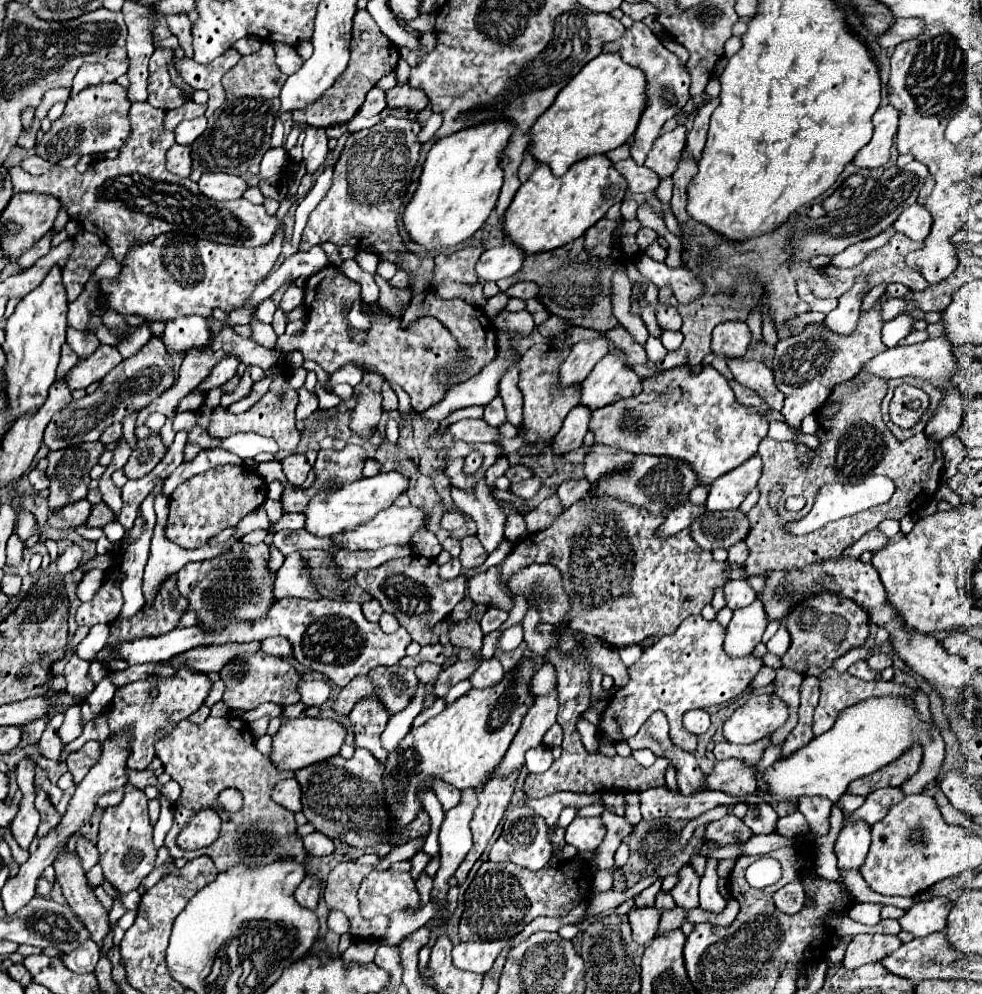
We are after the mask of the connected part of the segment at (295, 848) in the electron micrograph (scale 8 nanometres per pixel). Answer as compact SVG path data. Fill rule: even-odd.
M210 716L204 724L192 724L190 720L178 722L176 730L172 730L168 738L156 742L156 756L162 760L164 770L172 776L172 780L182 788L180 798L174 802L174 824L164 838L164 846L168 848L170 858L194 860L198 856L210 856L218 872L226 872L236 864L258 868L282 858L294 858L304 864L306 850L302 838L296 832L294 814L282 806L276 806L270 798L272 788L280 780L294 778L294 772L282 772L268 764L266 756L256 750L256 738L242 718ZM226 788L236 788L242 794L246 808L240 808L234 814L226 814L222 810L222 832L212 846L196 852L178 850L176 834L184 828L184 822L188 822L196 810L218 804L218 794Z

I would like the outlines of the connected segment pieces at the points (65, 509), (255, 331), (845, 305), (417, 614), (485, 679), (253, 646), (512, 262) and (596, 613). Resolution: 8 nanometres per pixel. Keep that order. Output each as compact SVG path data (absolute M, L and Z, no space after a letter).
M78 500L74 504L62 506L56 512L48 512L48 526L52 528L60 528L60 530L68 530L74 526L80 526L86 522L88 514L90 514L92 504L86 500Z
M256 311L253 312L250 320L250 326L252 329L252 340L254 342L258 342L260 346L264 346L264 348L274 348L276 346L276 340L278 340L278 336L276 336L276 332L272 330L272 326L270 324L262 324L256 318Z
M860 278L860 282L856 282L856 290L852 290L852 294L844 294L844 298L840 298L838 308L832 310L824 318L824 322L822 322L824 328L828 328L830 332L836 332L840 336L852 334L856 330L856 324L860 318L860 304L862 304L860 286L864 286L864 278Z
M418 554L384 562L376 570L360 570L360 574L356 574L356 582L380 602L384 612L392 612L400 626L404 626L418 644L438 642L432 628L454 610L454 606L464 598L466 590L466 578L458 576L454 580L440 580L438 564L432 558L420 558Z
M496 658L492 660L482 660L478 670L472 674L470 682L474 688L482 690L482 688L490 688L490 686L496 686L500 680L504 678L504 670L500 666L500 662Z
M248 642L244 646L200 646L196 650L188 650L184 654L178 654L174 658L168 660L168 664L174 668L174 670L180 670L180 668L188 668L188 670L196 670L196 672L204 672L204 674L210 674L210 672L216 672L220 670L220 666L224 666L224 662L228 662L228 658L240 654L240 650L260 650L260 644L258 642Z
M510 242L500 244L492 250L482 252L478 264L476 264L476 276L478 282L496 282L500 278L508 278L520 270L524 262L524 254L516 250Z
M592 492L588 500L576 502L576 506L570 506L564 510L552 526L548 526L542 532L530 534L522 538L512 554L506 556L506 560L494 568L490 568L486 574L474 574L470 578L470 600L474 604L498 604L502 610L510 610L512 600L504 594L504 590L498 586L498 578L508 582L508 578L532 564L554 564L562 572L564 580L564 590L568 592L572 600L572 618L570 618L570 628L588 636L596 636L604 640L606 644L620 648L620 646L630 646L630 644L640 644L648 636L666 636L674 634L676 628L682 624L684 618L702 612L706 604L712 602L714 590L722 586L726 580L736 580L736 578L746 578L748 574L744 570L730 572L726 562L716 562L712 558L712 552L702 550L694 538L690 536L690 528L684 528L676 536L660 538L656 536L656 530L664 524L664 516L658 514L648 514L648 510L630 506L626 502L620 502L616 498L608 498L604 492Z

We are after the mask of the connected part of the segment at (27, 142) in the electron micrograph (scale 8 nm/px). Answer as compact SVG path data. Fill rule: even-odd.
M34 120L30 130L22 130L22 134L20 134L20 138L18 138L16 144L18 144L20 148L26 148L26 150L34 148L34 144L36 144L36 130L38 130L38 128L40 128L40 122Z

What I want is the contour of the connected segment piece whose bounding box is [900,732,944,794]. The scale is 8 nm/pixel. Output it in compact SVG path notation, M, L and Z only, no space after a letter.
M934 732L932 734L932 742L928 742L924 746L924 762L922 762L922 768L908 782L904 782L900 786L900 790L904 794L922 792L924 786L938 776L938 770L942 768L942 760L944 760L944 742L942 742L940 734Z

